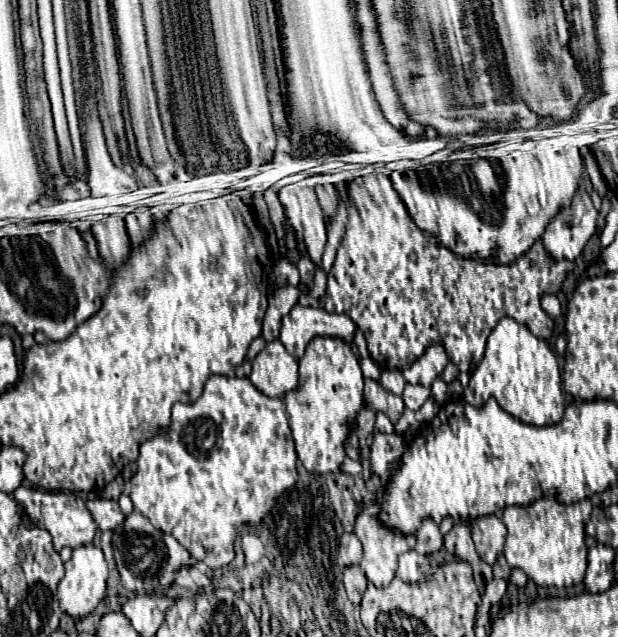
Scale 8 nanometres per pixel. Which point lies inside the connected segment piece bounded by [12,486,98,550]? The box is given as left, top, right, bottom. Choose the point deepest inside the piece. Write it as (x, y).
(64, 515)

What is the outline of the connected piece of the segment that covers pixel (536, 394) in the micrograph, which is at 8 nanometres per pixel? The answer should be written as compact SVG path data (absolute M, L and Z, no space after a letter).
M512 318L500 320L488 336L486 354L470 378L470 387L468 384L463 393L464 400L478 408L488 396L496 398L514 418L534 426L556 424L564 414L564 394L556 356L542 338L536 338L526 326Z

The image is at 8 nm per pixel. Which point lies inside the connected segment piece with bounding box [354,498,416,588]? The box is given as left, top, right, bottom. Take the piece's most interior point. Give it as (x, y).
(382, 545)

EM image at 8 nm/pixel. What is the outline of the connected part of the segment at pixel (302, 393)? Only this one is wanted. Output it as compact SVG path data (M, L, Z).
M316 336L300 358L300 386L284 396L284 404L304 468L312 474L340 470L346 458L344 440L356 424L358 410L364 408L364 376L350 344L340 338Z

